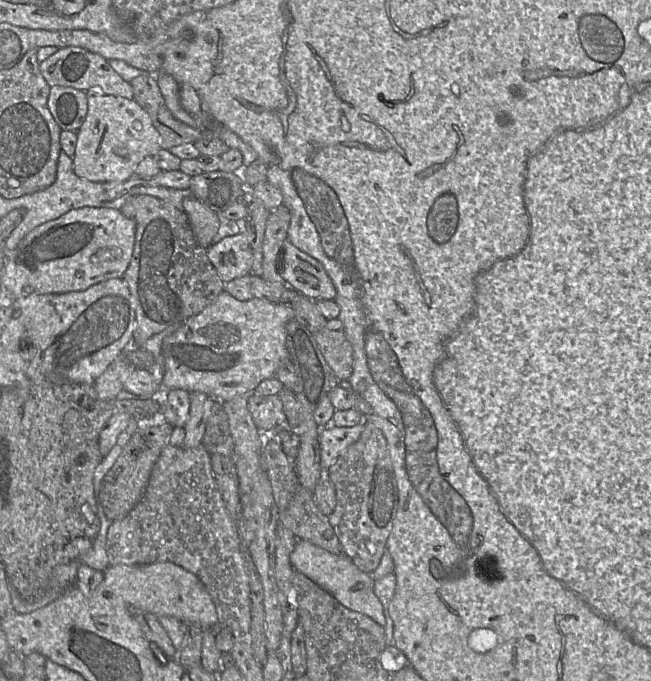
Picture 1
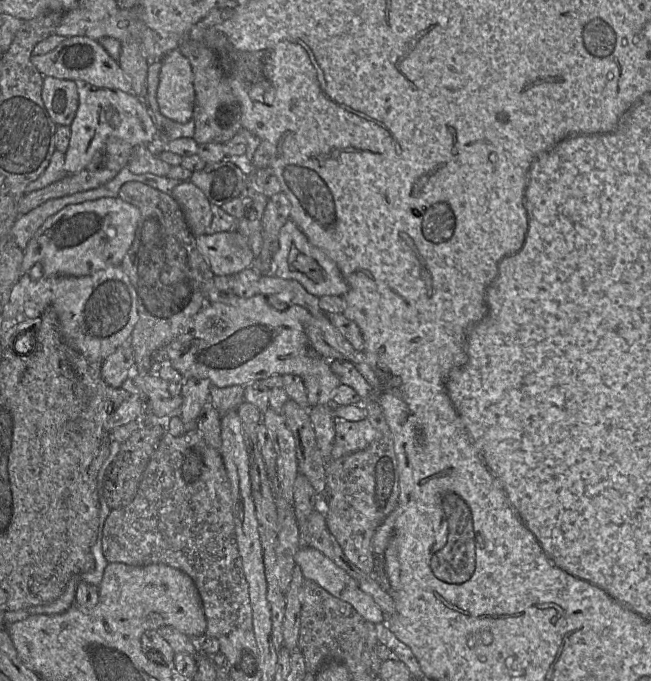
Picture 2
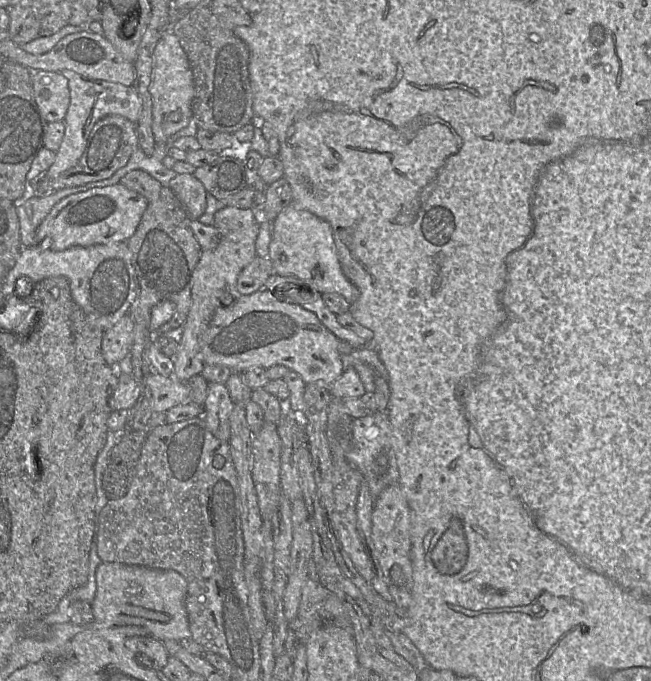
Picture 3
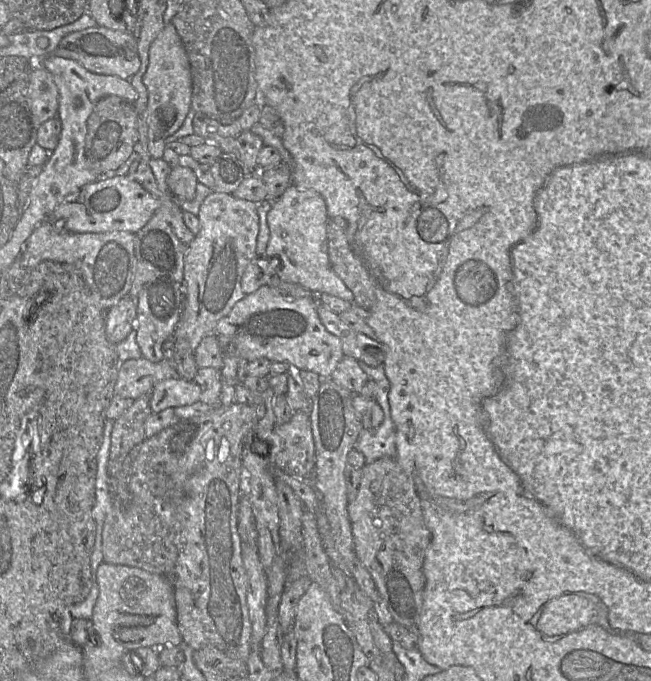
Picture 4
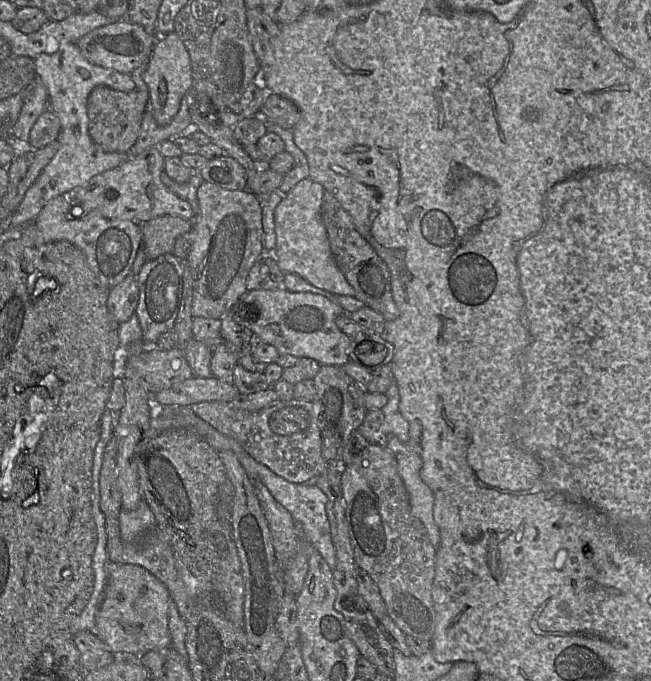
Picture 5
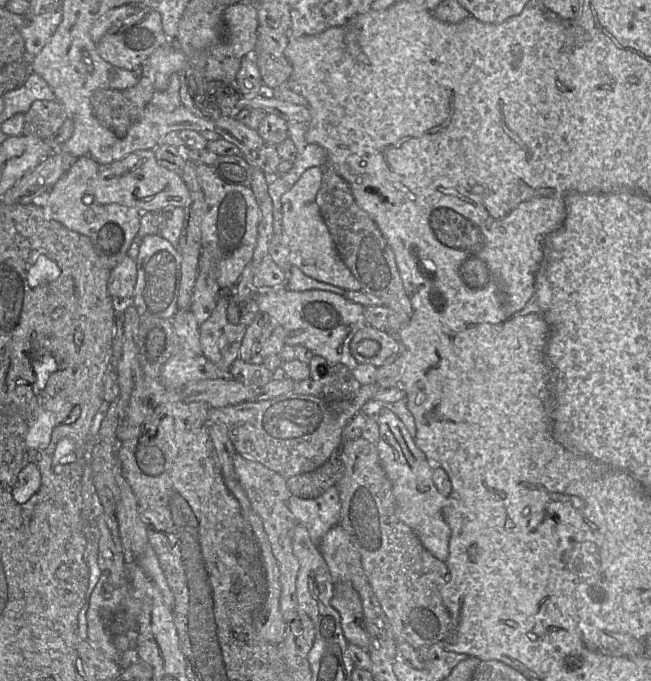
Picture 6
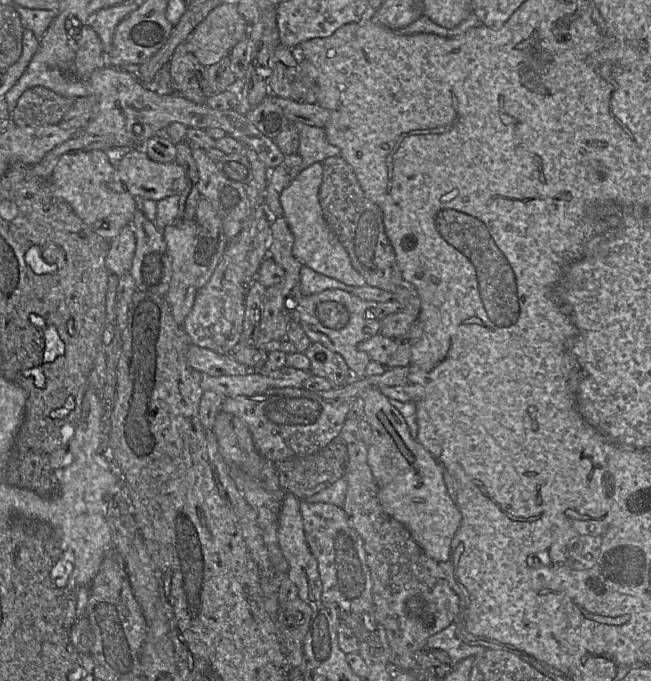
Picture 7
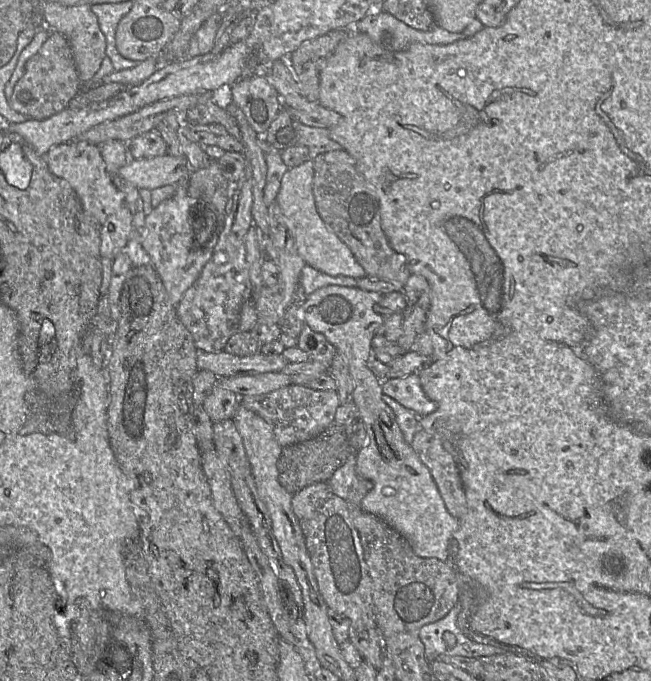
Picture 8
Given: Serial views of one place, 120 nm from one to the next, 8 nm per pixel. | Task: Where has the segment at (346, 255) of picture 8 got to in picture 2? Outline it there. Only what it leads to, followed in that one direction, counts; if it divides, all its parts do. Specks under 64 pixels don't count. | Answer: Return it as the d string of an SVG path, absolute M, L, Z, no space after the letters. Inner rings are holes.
M290 218L280 229L278 237L279 248L273 256L270 274L281 279L299 282L308 293L320 298L333 295L343 297L349 290L336 263L321 249L312 245L306 235Z

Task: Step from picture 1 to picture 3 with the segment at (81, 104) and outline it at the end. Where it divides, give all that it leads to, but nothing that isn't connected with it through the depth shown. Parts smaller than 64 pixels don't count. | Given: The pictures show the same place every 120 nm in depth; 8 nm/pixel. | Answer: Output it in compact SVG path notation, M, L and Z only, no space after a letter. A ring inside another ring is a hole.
M33 71L33 92L39 112L47 122L63 121L70 103L68 80L60 72Z

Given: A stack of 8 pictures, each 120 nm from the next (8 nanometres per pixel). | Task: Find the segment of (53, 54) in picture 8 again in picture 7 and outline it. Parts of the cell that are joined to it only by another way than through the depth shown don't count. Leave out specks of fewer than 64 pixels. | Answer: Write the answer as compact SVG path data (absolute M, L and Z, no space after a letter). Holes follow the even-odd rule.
M43 87L27 89L20 96L11 120L18 126L46 126L59 124L74 99Z

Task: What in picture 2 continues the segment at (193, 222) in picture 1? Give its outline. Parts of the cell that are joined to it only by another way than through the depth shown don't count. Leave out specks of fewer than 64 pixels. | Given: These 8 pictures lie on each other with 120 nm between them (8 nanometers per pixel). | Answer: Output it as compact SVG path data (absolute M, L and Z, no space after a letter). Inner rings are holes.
M187 180L174 187L172 196L181 206L194 236L205 234L212 222L213 213L210 201L204 192Z

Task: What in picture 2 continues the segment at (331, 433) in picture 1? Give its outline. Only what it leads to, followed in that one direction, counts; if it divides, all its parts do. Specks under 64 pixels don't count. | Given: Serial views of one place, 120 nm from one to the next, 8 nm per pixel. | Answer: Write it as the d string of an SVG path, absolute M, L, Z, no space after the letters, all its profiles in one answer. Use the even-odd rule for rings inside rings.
M336 418L331 460L364 450L376 438L376 430L367 419L351 422Z

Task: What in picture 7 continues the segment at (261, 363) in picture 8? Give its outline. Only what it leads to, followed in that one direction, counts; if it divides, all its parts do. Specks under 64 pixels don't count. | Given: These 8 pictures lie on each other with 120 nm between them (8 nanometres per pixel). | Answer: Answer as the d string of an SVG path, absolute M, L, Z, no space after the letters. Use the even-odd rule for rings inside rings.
M194 344L189 346L186 358L192 369L210 376L245 375L256 372L254 369L231 359L227 354L219 354Z

